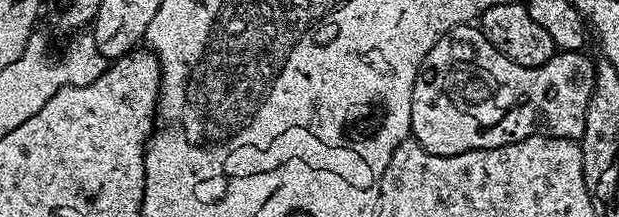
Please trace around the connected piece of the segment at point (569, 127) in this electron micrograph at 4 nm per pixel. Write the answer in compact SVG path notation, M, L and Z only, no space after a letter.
M475 25L454 26L432 45L414 80L411 137L423 150L438 156L498 148L535 134L579 140L584 136L584 126L578 126L576 118L586 118L596 75L593 59L586 55L584 52L557 52L546 64L523 66L502 56Z

